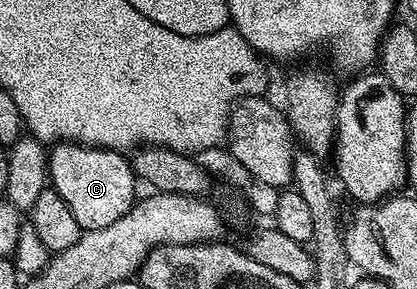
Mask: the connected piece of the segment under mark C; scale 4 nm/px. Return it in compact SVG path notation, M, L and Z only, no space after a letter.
M61 142L48 152L50 187L66 201L84 232L102 230L126 215L138 199L136 173L129 157L113 148L90 148L86 144Z

